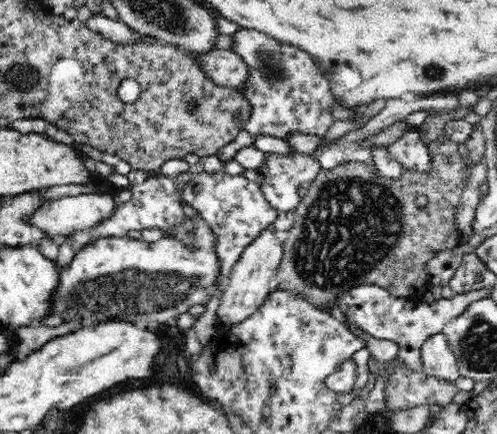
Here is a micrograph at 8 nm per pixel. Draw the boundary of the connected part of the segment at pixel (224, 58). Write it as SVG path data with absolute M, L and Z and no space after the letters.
M218 49L208 55L193 55L221 86L241 85L248 79L248 64L232 50Z

